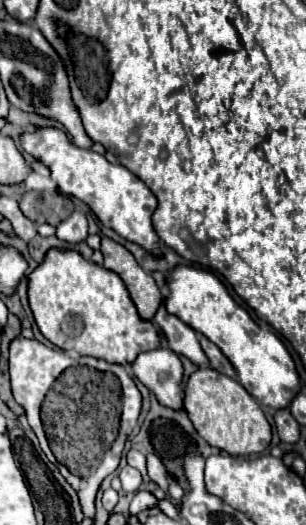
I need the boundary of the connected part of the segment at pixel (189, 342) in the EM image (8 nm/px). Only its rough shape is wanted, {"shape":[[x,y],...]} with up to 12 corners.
{"shape":[[164,302],[152,322],[162,330],[170,350],[208,366],[196,332]]}

